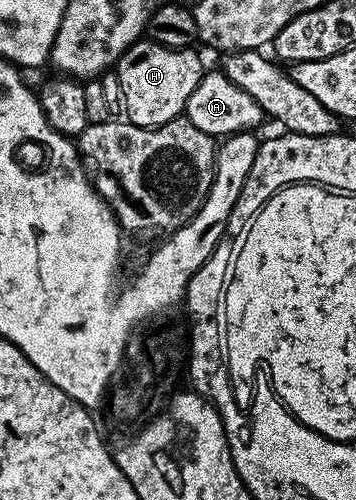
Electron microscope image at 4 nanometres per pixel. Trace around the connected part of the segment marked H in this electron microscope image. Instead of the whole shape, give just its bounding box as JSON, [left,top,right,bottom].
[115,39,203,129]

